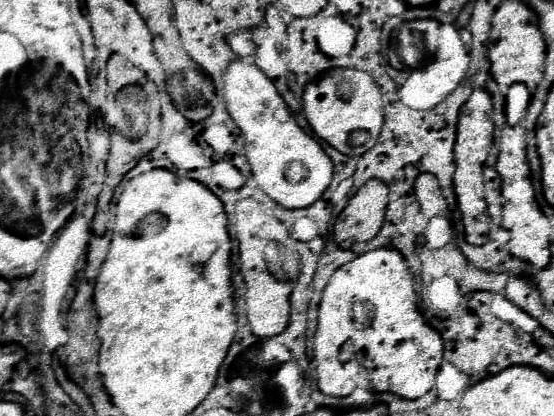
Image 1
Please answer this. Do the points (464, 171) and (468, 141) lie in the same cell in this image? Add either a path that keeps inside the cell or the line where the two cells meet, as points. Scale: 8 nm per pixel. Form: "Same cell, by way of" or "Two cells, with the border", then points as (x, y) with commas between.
Same cell, by way of (463, 165)

